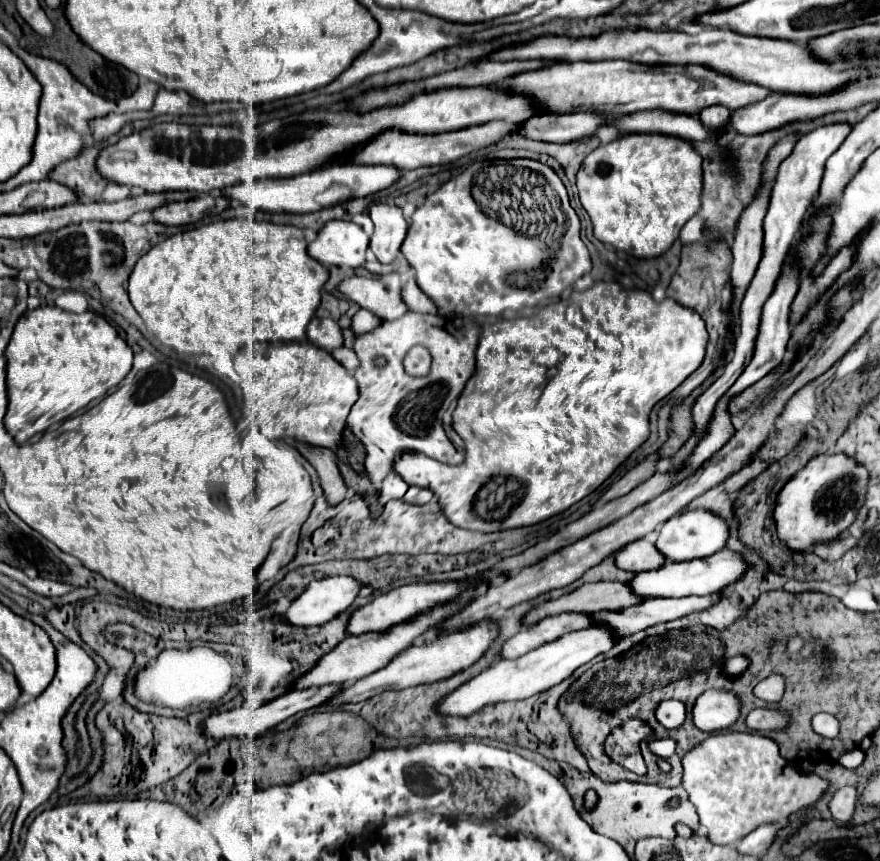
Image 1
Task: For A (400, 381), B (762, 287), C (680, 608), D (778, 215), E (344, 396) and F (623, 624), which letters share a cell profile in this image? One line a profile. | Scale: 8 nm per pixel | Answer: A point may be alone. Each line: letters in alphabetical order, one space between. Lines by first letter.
A
B D
C F
E

